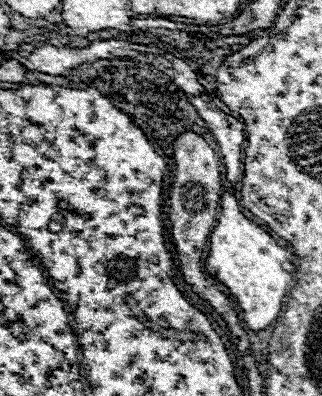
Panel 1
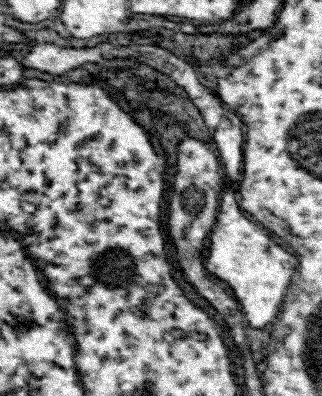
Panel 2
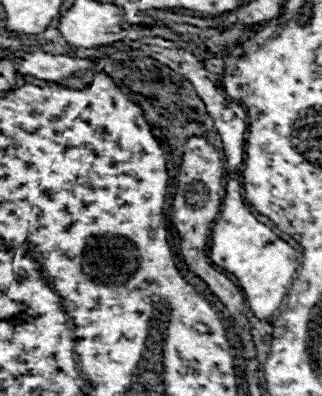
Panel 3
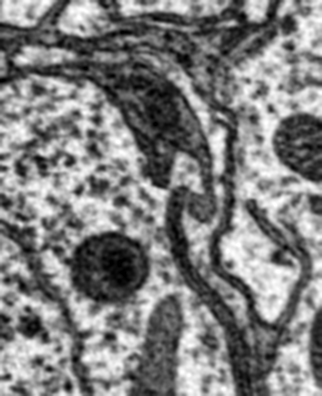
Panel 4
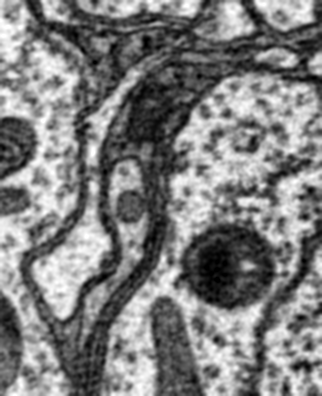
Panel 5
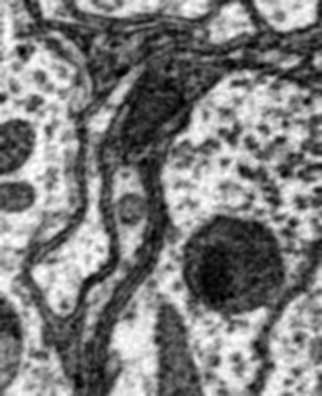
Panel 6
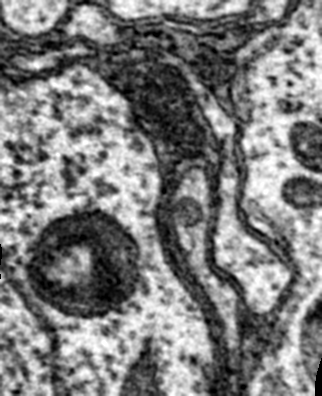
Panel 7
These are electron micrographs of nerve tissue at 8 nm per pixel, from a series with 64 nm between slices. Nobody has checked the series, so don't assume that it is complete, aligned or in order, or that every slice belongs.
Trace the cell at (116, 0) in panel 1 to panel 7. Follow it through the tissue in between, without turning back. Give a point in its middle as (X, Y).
(87, 21)

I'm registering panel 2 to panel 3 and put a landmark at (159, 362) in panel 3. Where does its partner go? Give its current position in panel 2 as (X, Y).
(155, 370)

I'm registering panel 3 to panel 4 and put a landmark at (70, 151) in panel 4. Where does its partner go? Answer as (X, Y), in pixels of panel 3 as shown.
(84, 144)

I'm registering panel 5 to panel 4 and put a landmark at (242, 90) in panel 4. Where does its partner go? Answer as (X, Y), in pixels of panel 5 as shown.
(69, 91)

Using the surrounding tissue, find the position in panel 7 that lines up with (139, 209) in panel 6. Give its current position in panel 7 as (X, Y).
(182, 209)

